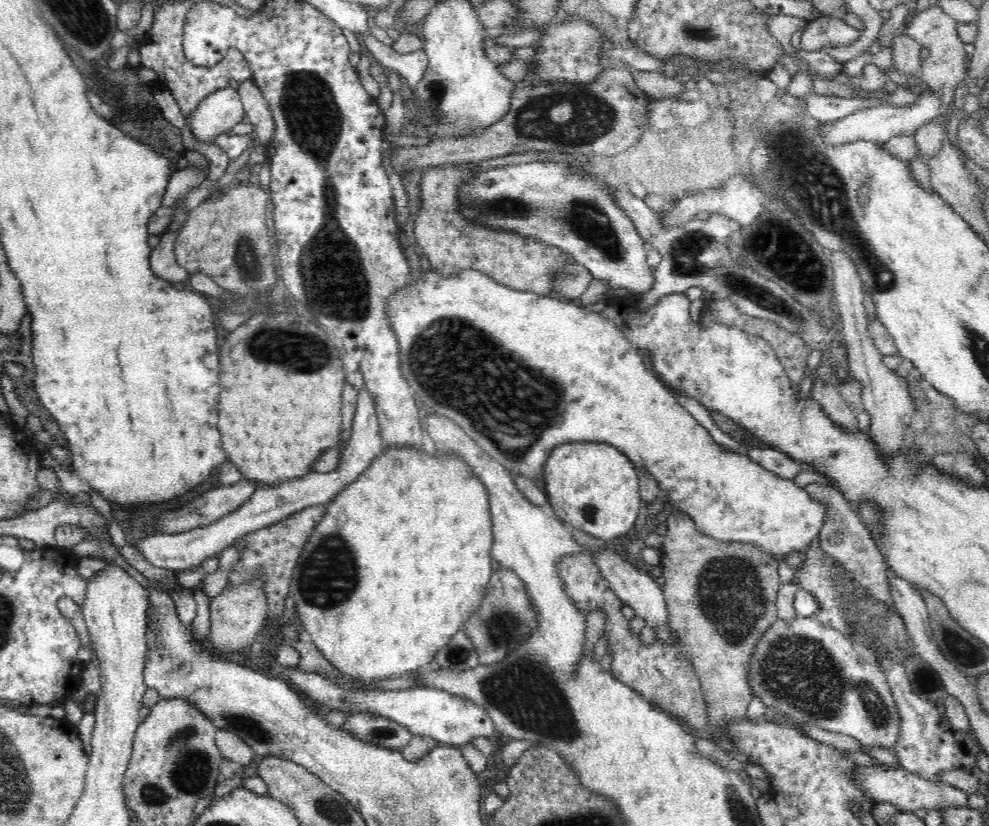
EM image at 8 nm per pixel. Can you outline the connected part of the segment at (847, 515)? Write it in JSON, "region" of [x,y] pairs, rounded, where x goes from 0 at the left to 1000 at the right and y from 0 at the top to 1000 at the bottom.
{"region":[[[817,586],[813,593],[817,596],[821,604],[835,611],[835,630],[833,630],[833,637],[830,637],[829,646],[827,646],[827,655],[829,655],[831,667],[837,669],[850,685],[853,685],[860,694],[865,705],[868,705],[870,709],[875,712],[884,725],[894,728],[896,732],[906,737],[895,694],[897,683],[894,680],[894,674],[892,674],[890,667],[888,667],[888,661],[884,659],[879,642],[872,632],[868,609],[861,610],[861,607],[857,607],[843,590]]]}

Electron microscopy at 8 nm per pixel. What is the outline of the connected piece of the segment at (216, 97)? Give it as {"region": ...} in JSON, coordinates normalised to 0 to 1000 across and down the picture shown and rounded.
{"region":[[[233,104],[206,116],[192,140],[194,163],[206,174],[216,174],[216,168],[233,160],[239,150],[248,146],[247,130],[241,110]]]}

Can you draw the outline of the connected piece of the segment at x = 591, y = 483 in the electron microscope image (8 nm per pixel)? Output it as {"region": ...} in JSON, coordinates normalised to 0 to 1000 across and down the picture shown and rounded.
{"region":[[[603,534],[562,539],[550,561],[549,577],[550,596],[560,625],[576,639],[619,655],[643,634],[650,608],[644,567],[626,542]]]}

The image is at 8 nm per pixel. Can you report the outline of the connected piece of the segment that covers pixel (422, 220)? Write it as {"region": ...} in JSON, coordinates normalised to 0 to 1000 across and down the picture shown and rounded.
{"region":[[[437,200],[428,206],[423,225],[426,247],[418,280],[421,293],[435,316],[436,327],[447,334],[461,334],[461,329],[467,327],[482,327],[514,349],[540,354],[544,358],[565,360],[558,347],[556,329],[565,327],[565,332],[568,332],[568,320],[572,320],[572,315],[581,315],[578,309],[520,280],[497,277],[493,272],[467,264],[463,251],[463,228],[485,208],[490,206],[476,206],[465,200]]]}

